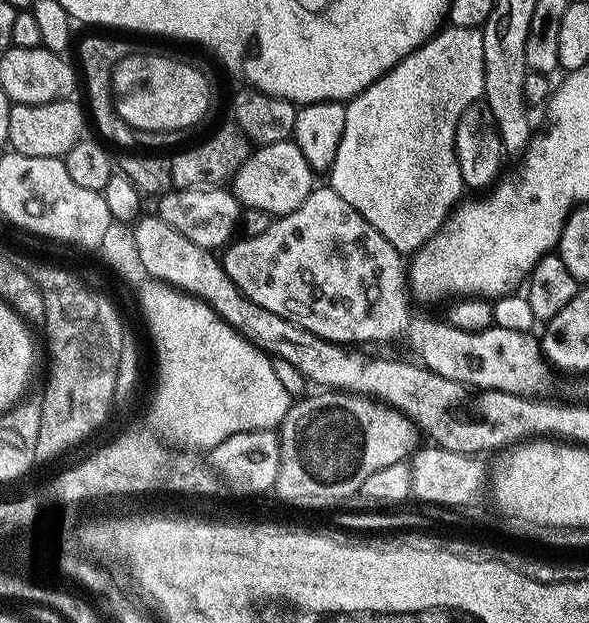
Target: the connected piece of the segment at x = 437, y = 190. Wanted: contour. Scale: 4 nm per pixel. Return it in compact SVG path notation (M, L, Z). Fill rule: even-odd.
M442 28L434 33L425 44L419 46L414 53L404 57L394 69L383 74L378 81L371 83L363 92L358 93L356 97L345 105L343 139L339 143L339 151L333 160L333 168L328 174L328 177L330 176L328 184L339 196L347 199L347 203L351 203L351 207L355 207L355 211L359 211L359 215L363 215L363 219L367 219L367 223L371 223L371 227L375 227L375 231L379 231L379 235L383 235L383 238L389 240L402 255L412 254L420 249L425 242L430 241L437 234L437 230L445 224L458 202L462 200L461 165L457 162L457 150L455 148L457 143L457 124L463 115L463 111L467 111L467 107L477 105L484 94L484 55L481 32L480 28Z

